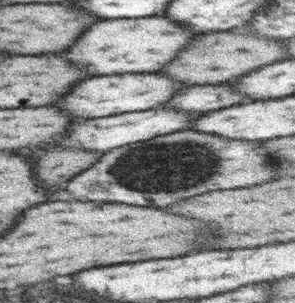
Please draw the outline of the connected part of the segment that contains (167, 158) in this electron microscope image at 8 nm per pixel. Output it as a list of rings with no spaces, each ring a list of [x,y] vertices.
[[[188,128],[184,131],[176,131],[164,136],[148,139],[144,142],[135,142],[126,146],[120,146],[103,153],[100,162],[90,166],[88,170],[80,172],[68,182],[66,192],[74,200],[80,202],[120,202],[120,204],[132,204],[132,206],[170,206],[182,198],[198,196],[210,190],[224,190],[224,188],[246,188],[252,184],[268,182],[274,178],[274,166],[268,160],[268,156],[262,152],[262,148],[256,142],[248,140],[232,140],[217,134],[206,134]]]

